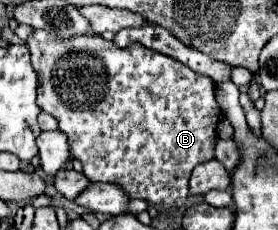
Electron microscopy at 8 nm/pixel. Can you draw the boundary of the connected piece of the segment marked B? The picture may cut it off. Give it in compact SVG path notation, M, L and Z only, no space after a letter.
M33 29L25 45L31 51L31 65L39 81L41 111L53 115L59 131L69 137L71 159L83 163L89 181L115 183L131 199L165 203L181 207L189 195L189 175L195 165L211 161L217 143L217 123L221 109L215 101L215 85L209 77L179 65L173 57L153 53L143 45L119 49L101 35L51 37L51 33Z

